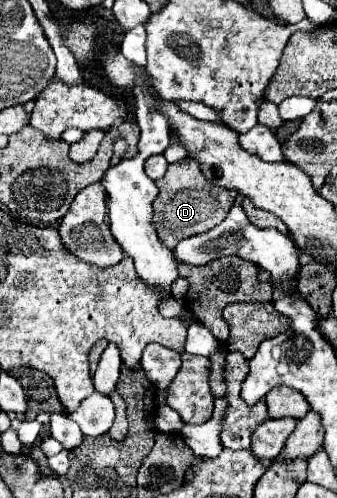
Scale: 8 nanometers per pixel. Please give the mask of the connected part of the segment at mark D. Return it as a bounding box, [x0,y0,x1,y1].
[153,157,237,249]

